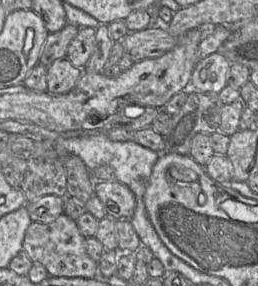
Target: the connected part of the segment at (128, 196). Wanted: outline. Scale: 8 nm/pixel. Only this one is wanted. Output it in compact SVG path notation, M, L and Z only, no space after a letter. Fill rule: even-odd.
M95 182L94 193L103 203L106 217L113 220L130 220L135 212L136 197L125 184L115 182Z

